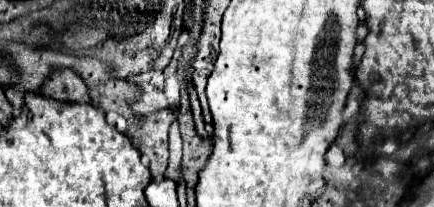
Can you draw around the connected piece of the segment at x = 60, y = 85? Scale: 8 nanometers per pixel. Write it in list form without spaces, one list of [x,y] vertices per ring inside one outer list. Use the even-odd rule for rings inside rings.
[[[58,70],[52,72],[50,80],[42,86],[42,96],[54,98],[58,102],[92,102],[86,90],[86,84],[72,72],[72,70]]]

